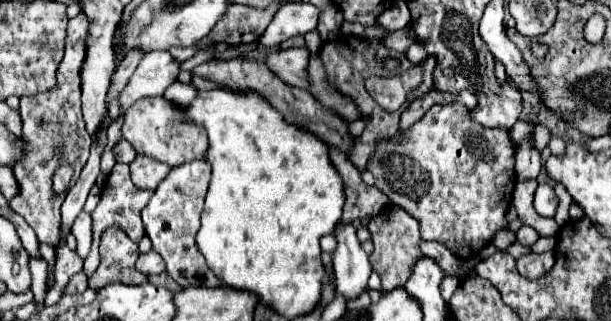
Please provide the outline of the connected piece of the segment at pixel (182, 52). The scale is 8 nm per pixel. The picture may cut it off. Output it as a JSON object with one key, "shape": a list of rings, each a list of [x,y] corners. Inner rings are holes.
{"shape":[[[194,46],[190,47],[171,47],[169,49],[169,53],[171,53],[172,57],[177,61],[177,62],[184,62],[188,59],[190,59],[196,52],[198,52],[199,48],[196,48]]]}

